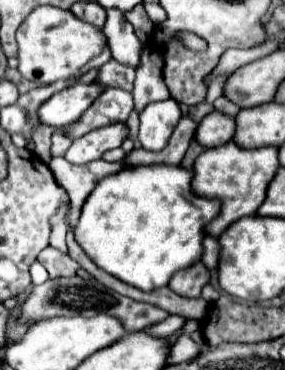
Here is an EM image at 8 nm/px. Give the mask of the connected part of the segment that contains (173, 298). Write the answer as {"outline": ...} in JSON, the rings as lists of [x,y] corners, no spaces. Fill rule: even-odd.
{"outline":[[[69,231],[67,233],[67,247],[69,247],[69,255],[81,263],[81,267],[85,271],[89,271],[97,281],[101,281],[105,287],[111,287],[113,291],[119,291],[119,295],[127,295],[131,299],[137,299],[137,301],[143,301],[143,303],[151,303],[151,305],[157,305],[169,313],[175,313],[175,315],[181,315],[185,319],[203,319],[207,315],[207,309],[209,309],[209,303],[205,299],[187,299],[187,297],[181,297],[177,293],[173,293],[169,287],[161,287],[161,289],[155,289],[155,291],[139,291],[119,279],[115,279],[113,275],[105,273],[103,269],[99,269],[85,253],[83,249],[77,245],[77,241],[73,239],[73,233]]]}

